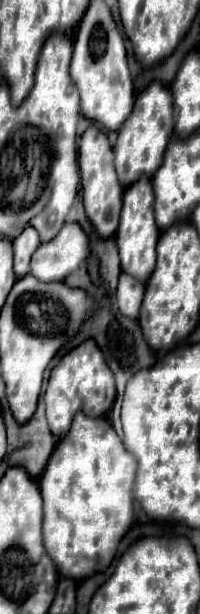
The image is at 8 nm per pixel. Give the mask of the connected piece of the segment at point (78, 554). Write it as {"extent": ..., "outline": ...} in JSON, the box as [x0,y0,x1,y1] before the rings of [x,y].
{"extent":[39,413,135,581],"outline":[[[75,413],[69,433],[59,439],[39,479],[43,495],[43,543],[61,575],[79,581],[111,563],[119,539],[133,523],[133,481],[135,457],[127,453],[111,423],[105,417],[87,417],[85,413]]]}

